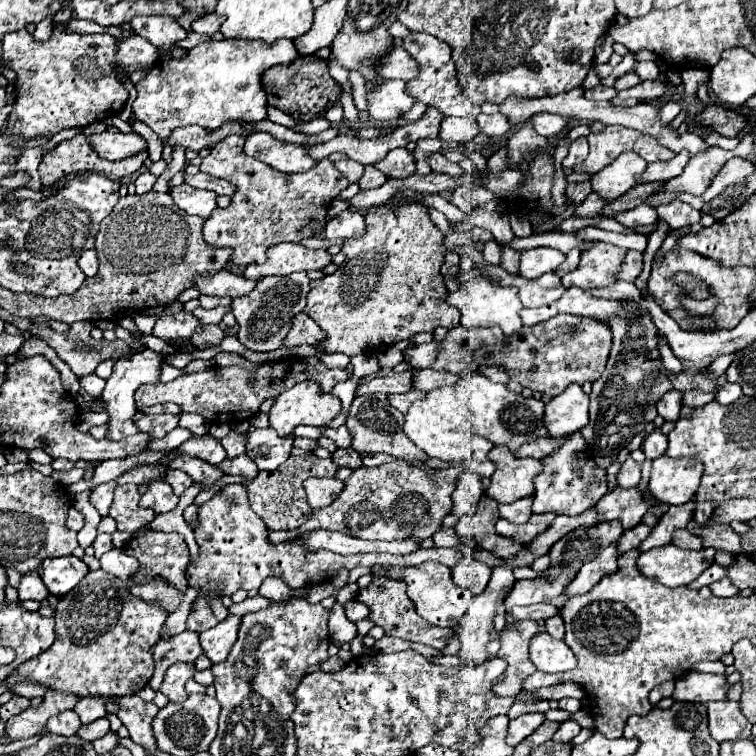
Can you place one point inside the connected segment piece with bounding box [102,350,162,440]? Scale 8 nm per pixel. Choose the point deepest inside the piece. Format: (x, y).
(131, 370)

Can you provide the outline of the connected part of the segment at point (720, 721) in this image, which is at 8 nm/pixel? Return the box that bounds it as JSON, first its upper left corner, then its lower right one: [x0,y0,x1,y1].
[708,700,752,742]

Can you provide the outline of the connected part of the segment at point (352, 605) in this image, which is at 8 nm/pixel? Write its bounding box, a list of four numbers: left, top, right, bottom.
[344,598,368,622]

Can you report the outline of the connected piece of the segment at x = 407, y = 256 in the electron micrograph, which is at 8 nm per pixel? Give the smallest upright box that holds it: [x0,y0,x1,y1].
[304,202,458,358]

